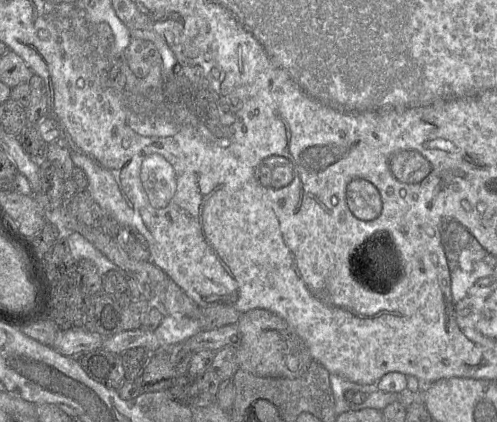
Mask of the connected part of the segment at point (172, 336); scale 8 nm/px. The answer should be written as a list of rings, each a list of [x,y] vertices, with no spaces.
[[[167,315],[162,319],[154,334],[162,349],[182,344],[200,331],[202,331],[202,327],[198,319]]]

